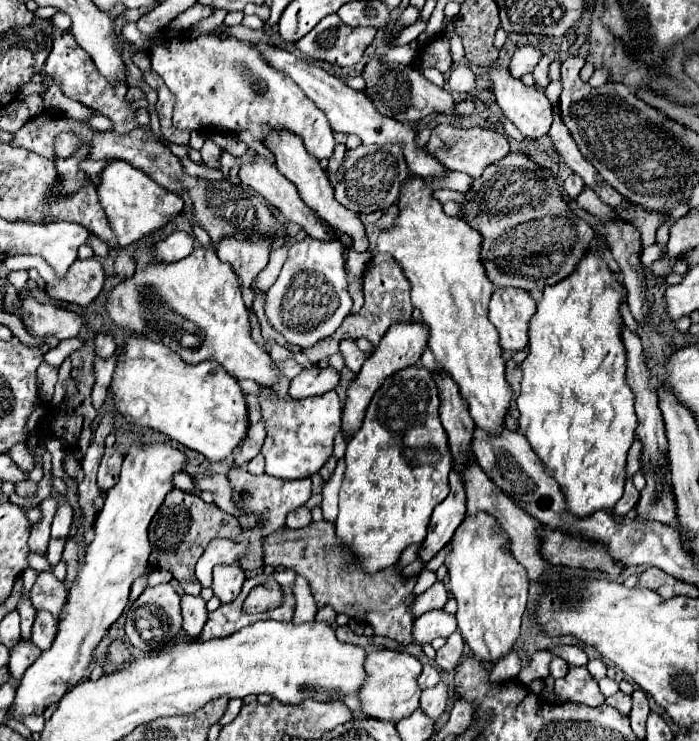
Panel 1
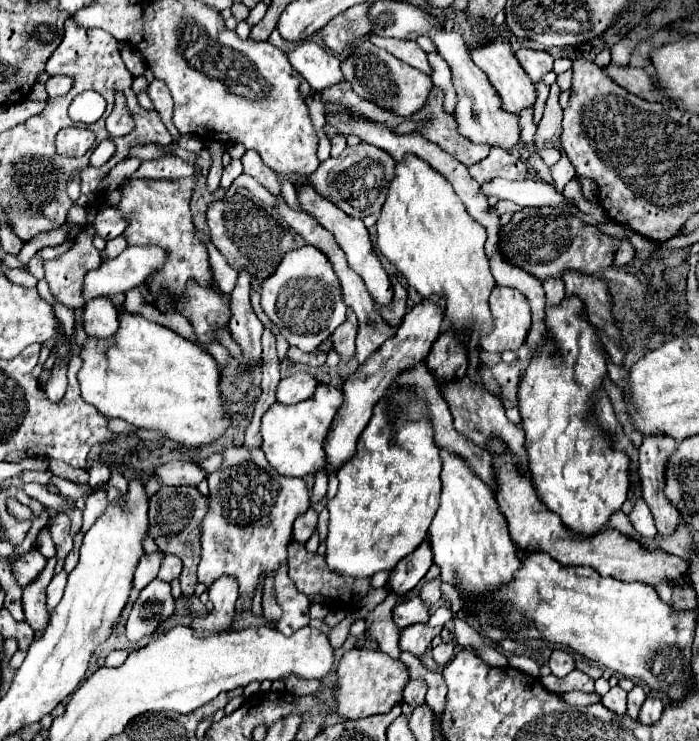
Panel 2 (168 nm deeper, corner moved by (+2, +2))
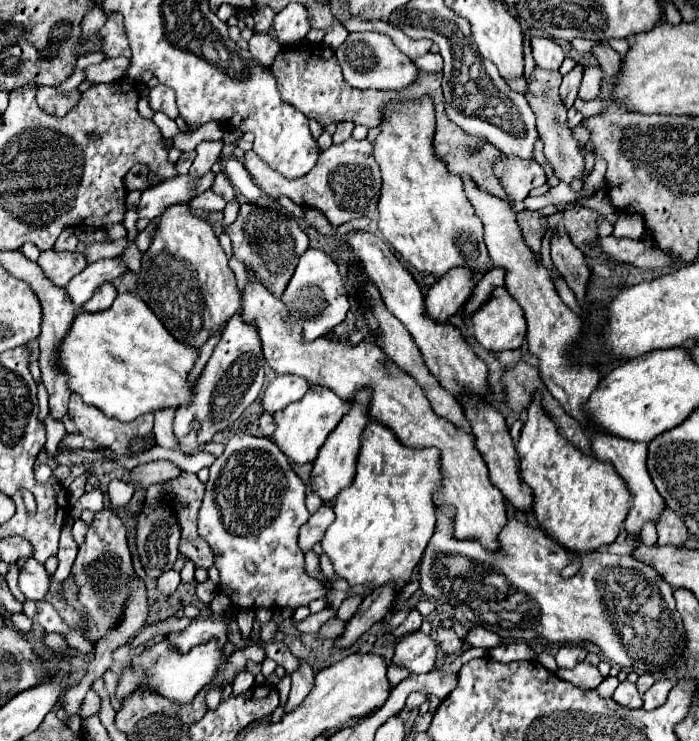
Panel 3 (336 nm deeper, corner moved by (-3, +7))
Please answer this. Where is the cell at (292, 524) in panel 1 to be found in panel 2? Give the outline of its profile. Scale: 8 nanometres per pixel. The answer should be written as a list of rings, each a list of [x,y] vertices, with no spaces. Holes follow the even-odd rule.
[[[309,507],[305,513],[301,513],[295,519],[295,523],[293,523],[293,539],[305,543],[311,537],[311,533],[315,531],[315,527],[317,527],[317,513],[315,513],[313,507]]]

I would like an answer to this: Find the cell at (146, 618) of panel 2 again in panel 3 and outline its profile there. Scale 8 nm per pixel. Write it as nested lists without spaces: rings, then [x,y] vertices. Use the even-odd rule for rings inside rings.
[[[168,570],[164,572],[160,578],[158,578],[158,588],[164,592],[164,594],[172,594],[180,584],[180,574],[176,570]]]

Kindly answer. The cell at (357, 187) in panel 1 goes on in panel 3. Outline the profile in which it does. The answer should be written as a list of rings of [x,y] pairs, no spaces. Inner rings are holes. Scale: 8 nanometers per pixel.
[[[348,138],[342,144],[332,144],[328,150],[322,150],[314,170],[298,180],[286,180],[278,172],[274,172],[268,164],[264,164],[256,152],[246,152],[244,166],[254,178],[256,186],[266,192],[270,198],[288,196],[302,208],[318,208],[332,226],[340,226],[354,218],[372,216],[378,204],[380,192],[380,172],[378,164],[372,156],[372,144],[368,140]]]

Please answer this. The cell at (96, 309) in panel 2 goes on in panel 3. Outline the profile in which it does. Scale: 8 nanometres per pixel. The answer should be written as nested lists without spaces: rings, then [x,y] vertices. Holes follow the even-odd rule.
[[[106,282],[106,284],[102,284],[102,286],[98,286],[96,290],[94,290],[94,296],[84,304],[84,310],[86,312],[102,312],[102,310],[106,310],[106,308],[110,308],[110,304],[114,302],[114,298],[116,298],[116,288],[114,288],[114,284],[110,284],[110,282]]]

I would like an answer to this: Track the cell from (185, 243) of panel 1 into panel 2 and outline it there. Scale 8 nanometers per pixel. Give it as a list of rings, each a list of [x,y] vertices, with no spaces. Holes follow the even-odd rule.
[[[145,245],[145,247],[127,247],[119,257],[111,259],[111,261],[103,261],[99,265],[99,269],[89,271],[85,275],[85,285],[83,285],[83,293],[85,293],[85,301],[91,301],[95,297],[103,297],[103,295],[115,295],[115,293],[125,293],[133,287],[143,285],[149,275],[157,273],[161,269],[161,265],[165,265],[167,261],[167,249],[159,247],[159,245]]]

